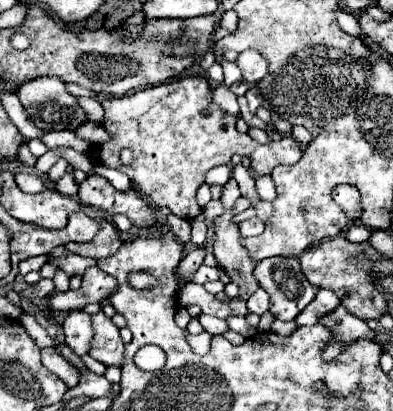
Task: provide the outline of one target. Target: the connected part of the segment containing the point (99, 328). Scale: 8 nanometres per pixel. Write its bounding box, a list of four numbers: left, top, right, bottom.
[89,312,125,368]

